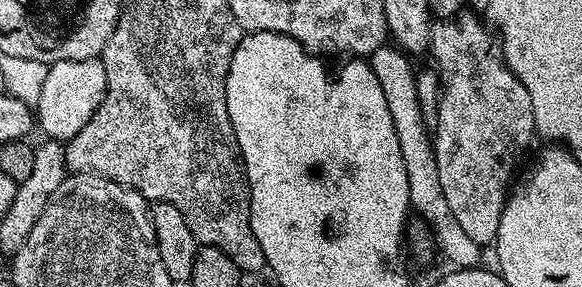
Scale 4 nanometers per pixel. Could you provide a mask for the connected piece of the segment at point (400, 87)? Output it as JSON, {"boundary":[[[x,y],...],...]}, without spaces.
{"boundary":[[[396,47],[374,51],[370,58],[374,75],[378,75],[378,83],[382,86],[382,95],[386,95],[386,107],[390,107],[390,119],[394,119],[394,128],[398,131],[402,159],[405,160],[406,175],[409,176],[410,206],[426,221],[424,223],[429,227],[439,252],[441,249],[443,255],[451,262],[451,266],[475,268],[481,262],[479,259],[482,247],[464,232],[450,211],[448,200],[439,186],[433,138],[430,136],[429,126],[424,126],[424,109],[420,106],[420,93],[416,90],[416,73],[412,70],[410,62],[412,61]]]}

